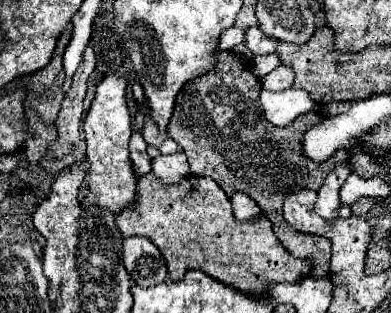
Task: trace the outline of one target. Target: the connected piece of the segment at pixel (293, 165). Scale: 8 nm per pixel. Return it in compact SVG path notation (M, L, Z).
M217 52L217 62L215 62L213 70L209 70L207 74L203 74L195 80L189 80L179 90L179 96L175 100L175 110L173 110L171 122L167 126L167 134L187 154L191 174L213 178L229 198L235 192L243 192L249 198L253 198L259 204L259 208L263 210L263 216L267 216L267 220L271 220L273 232L279 238L279 242L293 256L311 260L313 268L311 268L309 276L327 278L329 276L329 258L331 258L331 240L325 236L319 236L319 234L303 234L303 232L297 232L295 228L291 228L283 218L281 206L283 206L283 198L291 192L297 192L303 188L317 192L321 188L323 180L327 178L327 174L333 172L335 166L349 160L349 152L337 152L335 156L331 156L331 160L325 160L325 164L315 164L313 160L307 160L307 156L303 156L303 136L305 136L307 128L313 128L315 124L319 124L321 116L317 112L307 112L305 116L301 116L301 124L291 124L291 130L275 128L271 122L265 120L265 116L259 108L259 92L261 92L261 82L253 74L249 62L241 60L233 52Z

